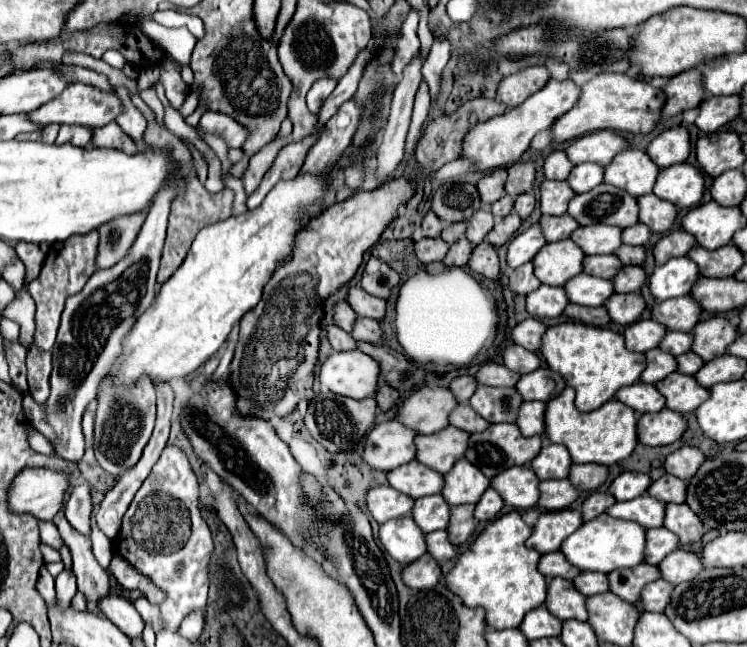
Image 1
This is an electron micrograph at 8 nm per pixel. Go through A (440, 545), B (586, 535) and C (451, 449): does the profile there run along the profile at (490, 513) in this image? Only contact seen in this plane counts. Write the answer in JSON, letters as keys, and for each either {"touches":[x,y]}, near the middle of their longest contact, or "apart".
{"A":"apart","B":"apart","C":"apart"}

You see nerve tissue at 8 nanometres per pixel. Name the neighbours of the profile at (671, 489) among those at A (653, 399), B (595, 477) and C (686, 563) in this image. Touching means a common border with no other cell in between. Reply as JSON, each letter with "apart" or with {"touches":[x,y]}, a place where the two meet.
{"A":"apart","B":"apart","C":"apart"}

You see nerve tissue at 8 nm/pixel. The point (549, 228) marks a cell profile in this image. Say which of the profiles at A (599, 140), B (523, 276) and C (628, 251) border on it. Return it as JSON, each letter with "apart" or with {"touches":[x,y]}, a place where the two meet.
{"A":"apart","B":"apart","C":"apart"}

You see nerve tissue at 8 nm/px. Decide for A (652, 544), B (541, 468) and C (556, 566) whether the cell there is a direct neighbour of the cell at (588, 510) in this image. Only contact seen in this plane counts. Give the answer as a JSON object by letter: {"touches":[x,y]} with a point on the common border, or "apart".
{"A":"apart","B":"apart","C":"apart"}

